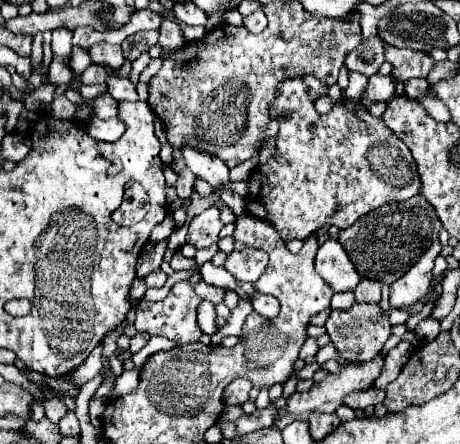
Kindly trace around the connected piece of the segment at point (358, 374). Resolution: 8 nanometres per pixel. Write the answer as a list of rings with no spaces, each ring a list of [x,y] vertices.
[[[380,355],[374,357],[374,359],[368,361],[368,363],[362,363],[360,367],[342,365],[342,369],[340,369],[338,373],[332,373],[332,375],[328,375],[324,381],[314,383],[314,387],[312,387],[310,391],[306,391],[306,393],[294,393],[294,395],[288,399],[286,411],[280,413],[276,425],[280,423],[280,425],[284,427],[284,425],[288,425],[288,423],[292,423],[292,421],[296,421],[296,419],[308,421],[308,415],[310,415],[310,413],[334,413],[334,411],[342,405],[342,399],[344,399],[346,393],[356,391],[356,389],[368,389],[368,387],[378,379],[378,375],[380,375],[380,371],[382,371],[382,365],[384,365],[384,359],[382,359]]]

